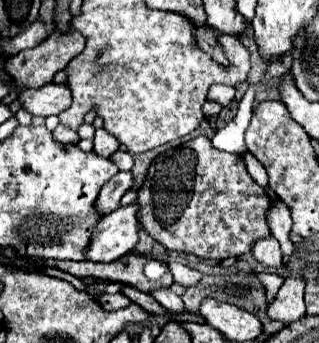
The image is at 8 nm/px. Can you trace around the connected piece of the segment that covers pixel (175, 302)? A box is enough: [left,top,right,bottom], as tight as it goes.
[150,288,184,312]

